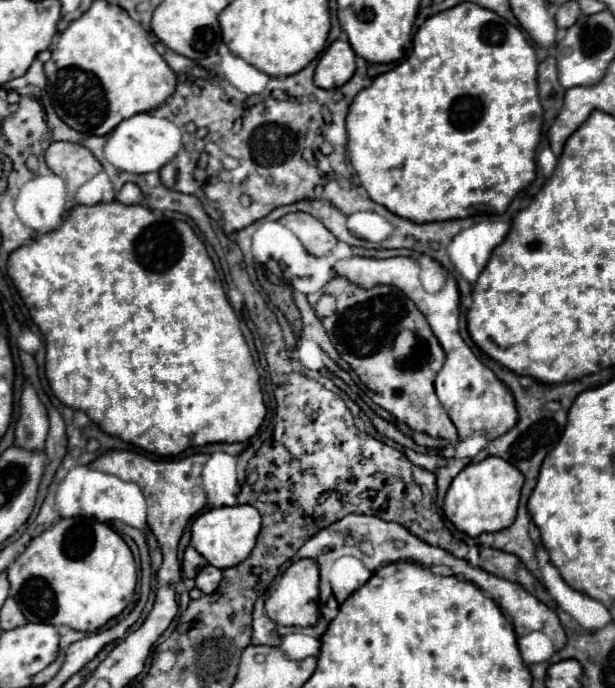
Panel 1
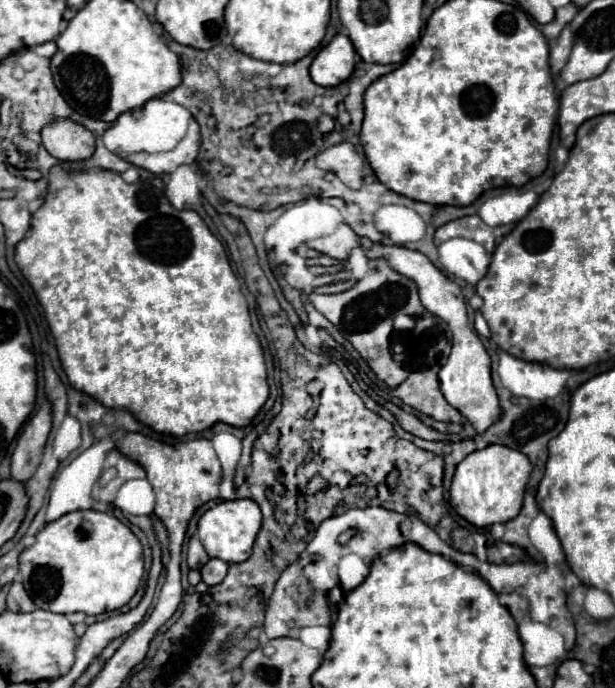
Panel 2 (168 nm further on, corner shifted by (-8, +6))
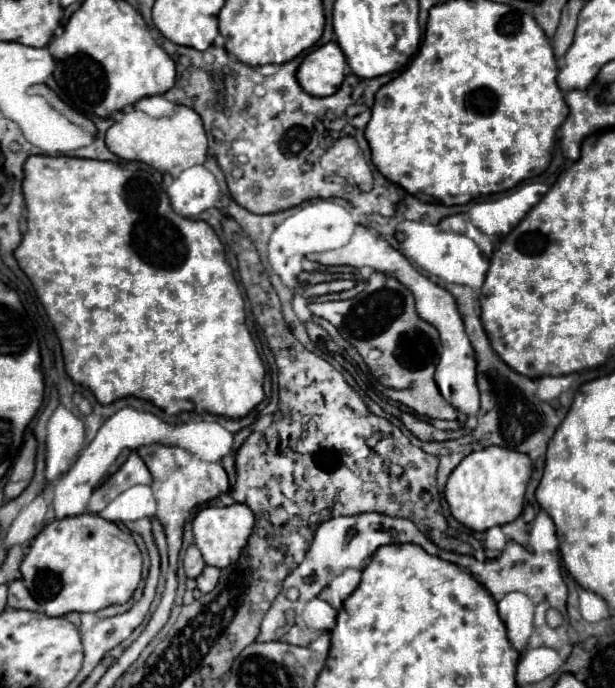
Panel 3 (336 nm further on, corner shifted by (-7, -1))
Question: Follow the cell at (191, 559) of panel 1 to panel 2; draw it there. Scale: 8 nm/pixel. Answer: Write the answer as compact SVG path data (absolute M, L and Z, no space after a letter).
M193 535L193 537L189 539L189 549L187 549L187 563L189 563L189 569L201 569L207 561L209 561L209 555L207 555L205 547L201 545L199 537Z

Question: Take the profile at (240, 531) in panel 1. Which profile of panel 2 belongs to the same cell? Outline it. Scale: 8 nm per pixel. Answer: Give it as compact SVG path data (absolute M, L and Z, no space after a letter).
M251 499L219 501L215 507L207 509L197 525L197 535L211 557L227 563L241 563L251 555L257 531L261 529L261 509Z

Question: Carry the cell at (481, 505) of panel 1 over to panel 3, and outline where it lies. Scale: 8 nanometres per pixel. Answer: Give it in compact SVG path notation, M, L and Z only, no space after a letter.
M488 446L468 454L450 474L444 498L452 516L474 532L484 532L492 526L504 526L516 520L524 508L524 492L532 474L532 460L516 450Z

